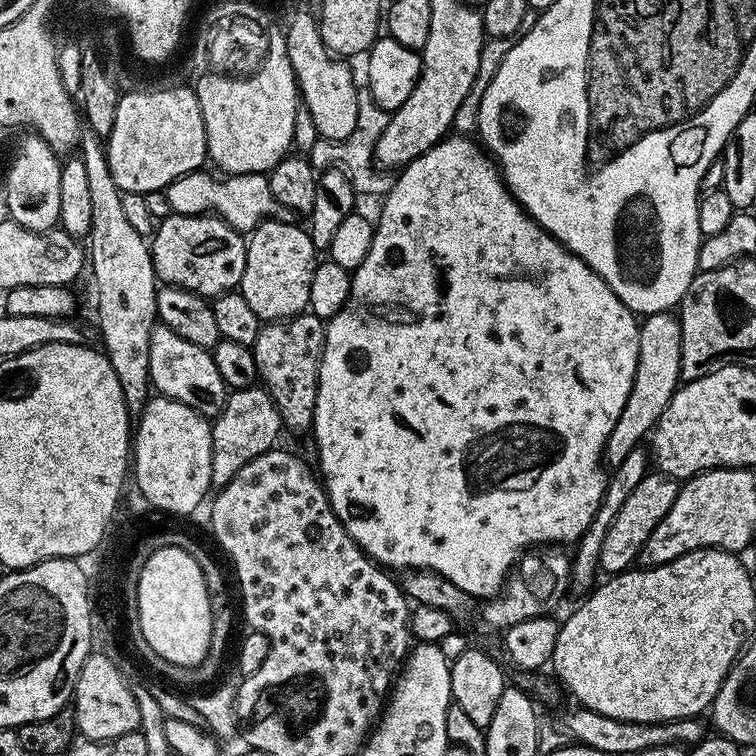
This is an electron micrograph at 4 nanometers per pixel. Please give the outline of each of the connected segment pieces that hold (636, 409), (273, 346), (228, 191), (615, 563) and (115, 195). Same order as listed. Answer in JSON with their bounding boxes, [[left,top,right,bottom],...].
[[604,311,682,466],[252,310,325,433],[166,170,282,234],[599,471,680,574],[78,125,158,425]]

